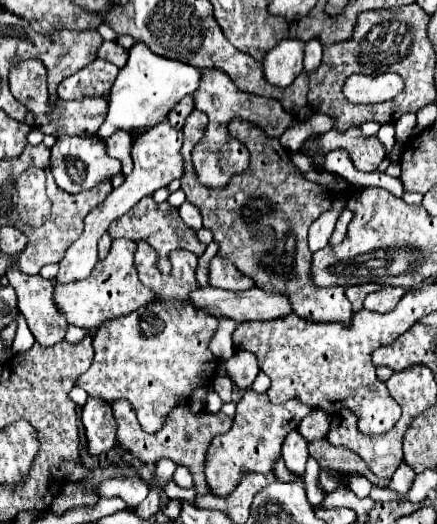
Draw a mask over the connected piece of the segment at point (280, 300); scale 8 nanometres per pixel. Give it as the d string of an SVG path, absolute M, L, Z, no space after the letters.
M198 287L196 291L192 291L188 295L188 301L196 307L202 309L204 313L210 313L212 317L228 317L234 319L236 323L244 323L244 321L272 321L278 317L284 317L288 313L292 313L290 301L286 295L282 293L266 293L258 287L252 287L248 291L242 293L234 293L234 291L222 291L222 289L214 289L214 287Z

